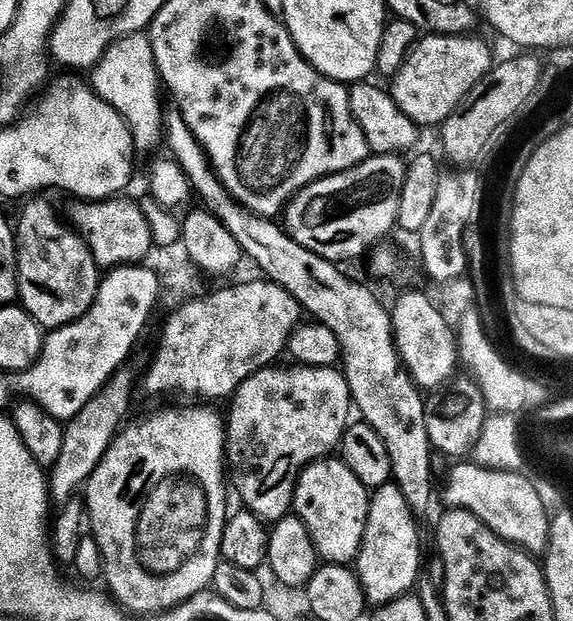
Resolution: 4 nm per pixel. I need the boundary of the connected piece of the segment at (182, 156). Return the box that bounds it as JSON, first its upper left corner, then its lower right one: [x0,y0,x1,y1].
[166,109,438,517]

